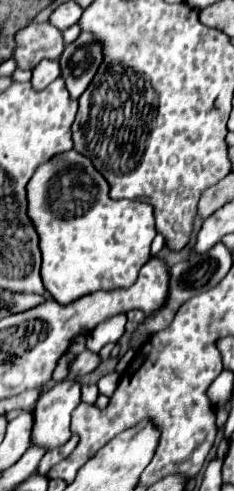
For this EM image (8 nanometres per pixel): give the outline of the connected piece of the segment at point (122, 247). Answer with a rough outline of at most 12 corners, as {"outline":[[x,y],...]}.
{"outline":[[77,151],[27,183],[59,305],[135,283],[149,203],[111,199]]}

